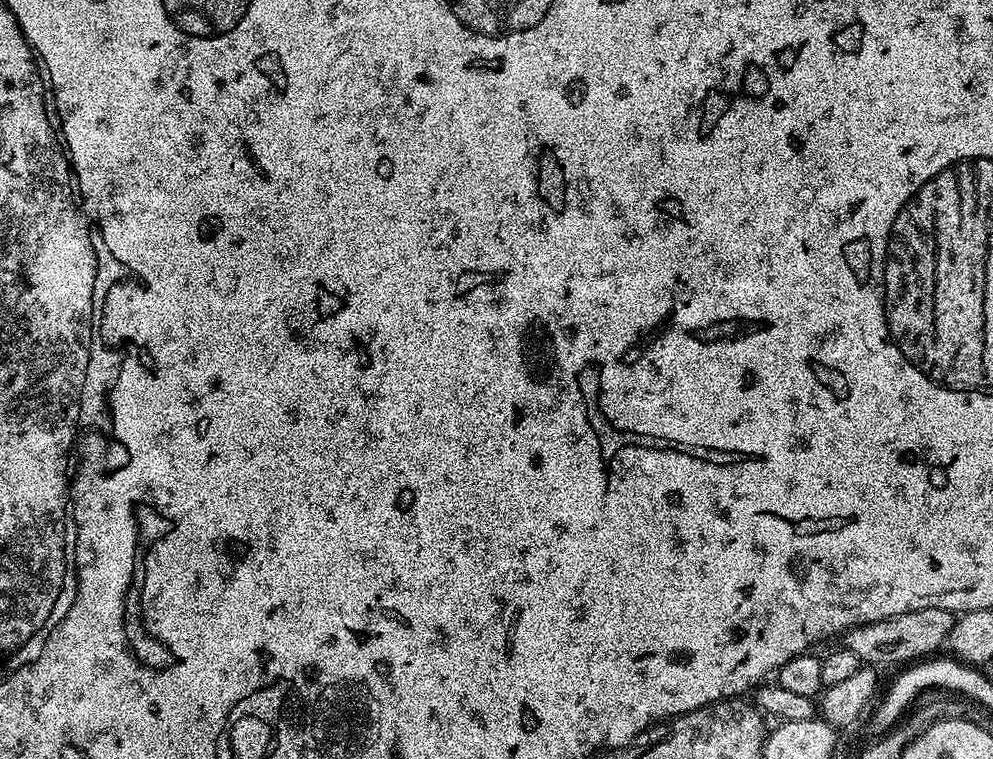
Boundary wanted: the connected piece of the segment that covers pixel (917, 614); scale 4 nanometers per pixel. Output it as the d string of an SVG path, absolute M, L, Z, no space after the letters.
M923 607L922 610L908 611L906 614L895 616L892 619L861 624L849 629L843 633L840 642L843 647L853 650L861 663L865 665L900 664L896 666L904 666L937 653L934 651L947 643L955 617L955 613L942 610L941 607Z

